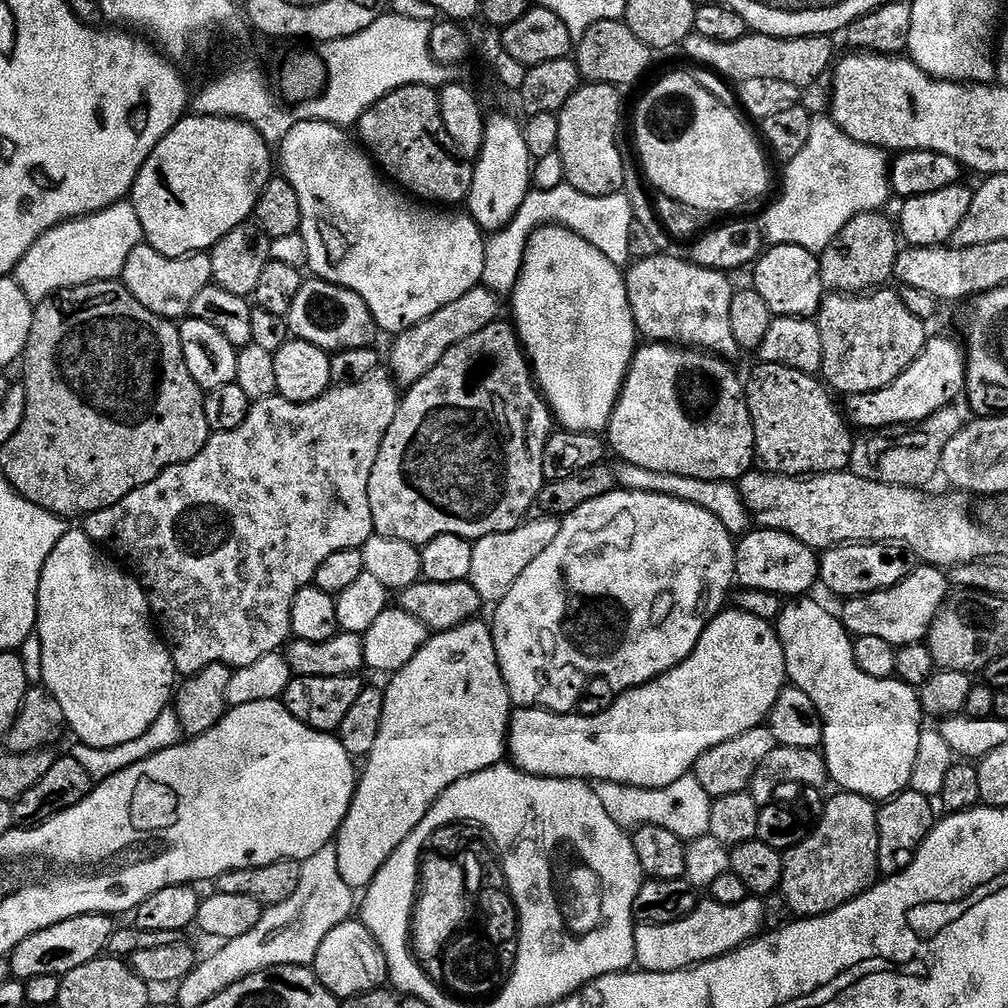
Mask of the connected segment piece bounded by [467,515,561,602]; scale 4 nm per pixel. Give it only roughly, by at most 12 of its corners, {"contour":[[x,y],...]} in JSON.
{"contour":[[525,519],[472,545],[467,583],[481,601],[510,594],[558,538],[561,521]]}

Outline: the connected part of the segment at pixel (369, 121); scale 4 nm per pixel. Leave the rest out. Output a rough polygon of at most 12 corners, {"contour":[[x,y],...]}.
{"contour":[[394,90],[362,114],[359,143],[389,181],[463,205],[473,165],[440,93]]}

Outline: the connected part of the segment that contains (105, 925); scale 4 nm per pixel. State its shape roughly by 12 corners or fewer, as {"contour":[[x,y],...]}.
{"contour":[[93,912],[30,934],[13,977],[62,977],[101,959],[114,931]]}

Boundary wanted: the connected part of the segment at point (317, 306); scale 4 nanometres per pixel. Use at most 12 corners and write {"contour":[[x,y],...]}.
{"contour":[[308,278],[288,311],[297,341],[329,354],[378,329],[350,290]]}

